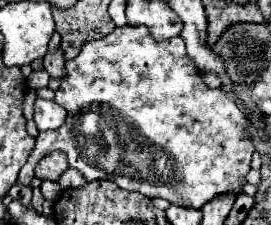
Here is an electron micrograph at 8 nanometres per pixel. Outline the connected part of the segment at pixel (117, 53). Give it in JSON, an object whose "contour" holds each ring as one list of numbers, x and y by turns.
{"contour":[[144,26,114,28,114,32,110,32,108,36,84,44,82,52,74,60,66,60,64,66,66,66,66,76,60,80,60,88,56,90,54,100,60,106,64,106,70,112,70,116,78,116,80,108,90,108,90,104,108,104,116,108,122,116,128,116,128,120,132,120,136,128,144,132,146,140,152,140,152,144,156,144,160,152,168,152,168,156,172,156,172,184,148,184,148,180,132,180,132,176,108,176,108,172,100,172,100,168,92,168,88,160,80,158,80,148,72,148,72,146,64,148,61,139,56,136,56,131,51,130,40,132,36,138,32,156,20,170,18,176,20,184,26,186,31,183,34,169,42,154,48,154,53,150,64,150,68,154,70,166,78,168,86,180,112,180,124,190,140,192,148,198,166,198,178,206,202,208,208,200,212,200,220,192,228,192,228,190,242,192,244,176,250,170,250,158,254,152,252,138,248,136,248,120,236,108,236,104,224,96,224,92,210,90,204,84,200,72,192,66,184,48,184,40,180,36,166,42,154,42]]}

